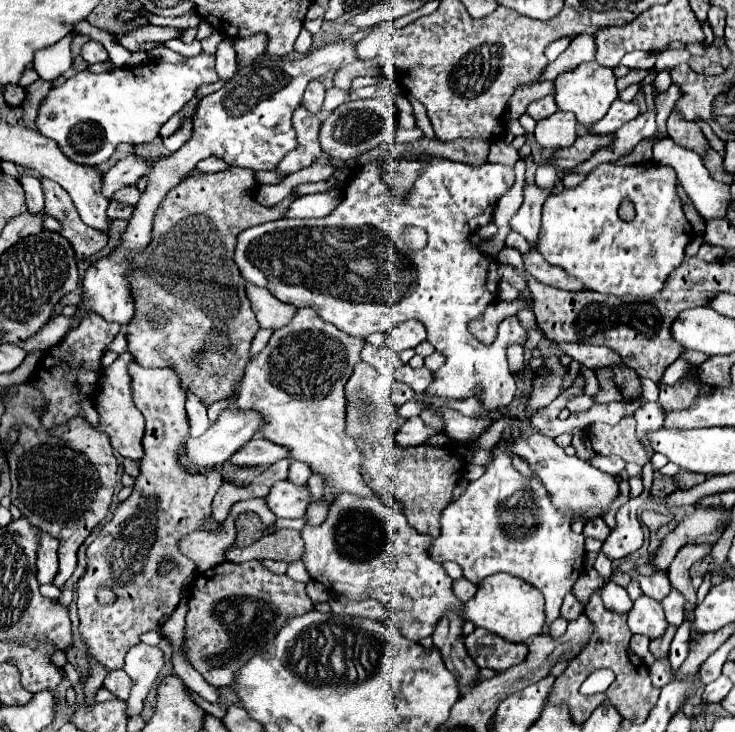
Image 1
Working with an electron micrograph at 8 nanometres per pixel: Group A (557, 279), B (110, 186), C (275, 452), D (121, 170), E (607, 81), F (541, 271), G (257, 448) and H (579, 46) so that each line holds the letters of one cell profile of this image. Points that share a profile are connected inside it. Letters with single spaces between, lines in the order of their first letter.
A F
B D
C G
E
H

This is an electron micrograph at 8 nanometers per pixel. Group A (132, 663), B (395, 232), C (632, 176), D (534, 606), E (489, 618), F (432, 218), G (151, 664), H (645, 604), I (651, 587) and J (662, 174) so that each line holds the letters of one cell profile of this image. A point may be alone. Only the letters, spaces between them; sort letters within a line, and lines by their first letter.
A G
B F
C J
D E
H
I

